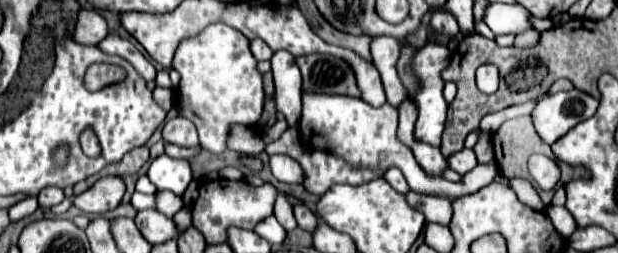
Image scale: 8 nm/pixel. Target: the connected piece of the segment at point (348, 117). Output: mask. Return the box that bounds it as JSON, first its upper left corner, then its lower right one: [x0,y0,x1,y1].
[300,94,498,198]

